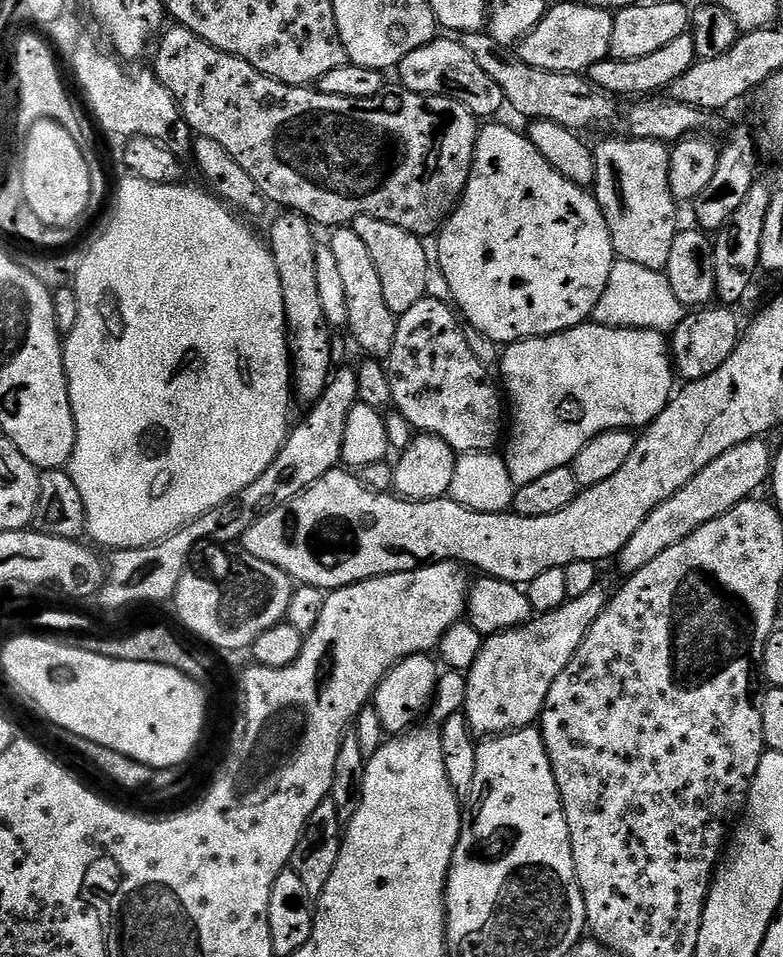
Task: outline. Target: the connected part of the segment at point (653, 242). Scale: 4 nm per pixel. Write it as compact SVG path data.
M604 140L595 145L596 182L594 195L600 203L602 214L608 223L612 245L617 257L630 262L638 262L638 266L646 266L646 270L664 272L670 262L670 246L674 246L674 238L678 231L676 225L676 207L678 201L670 188L669 145L661 140Z

